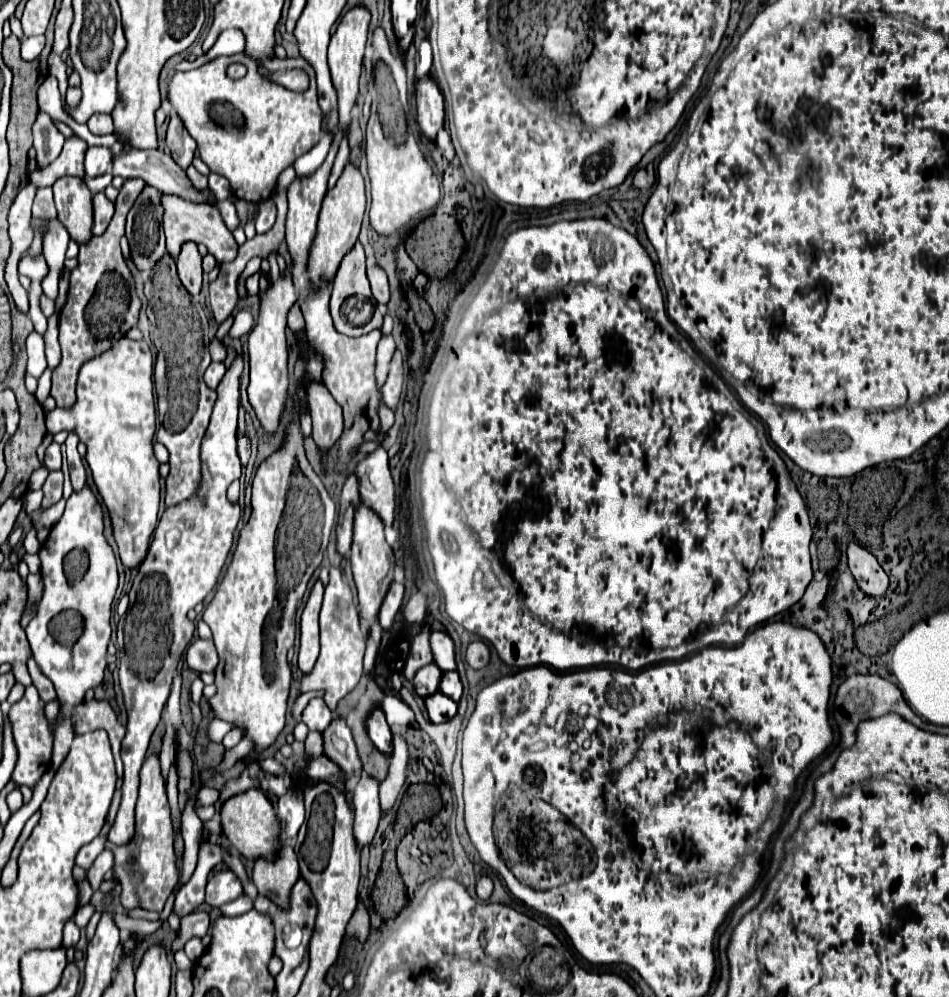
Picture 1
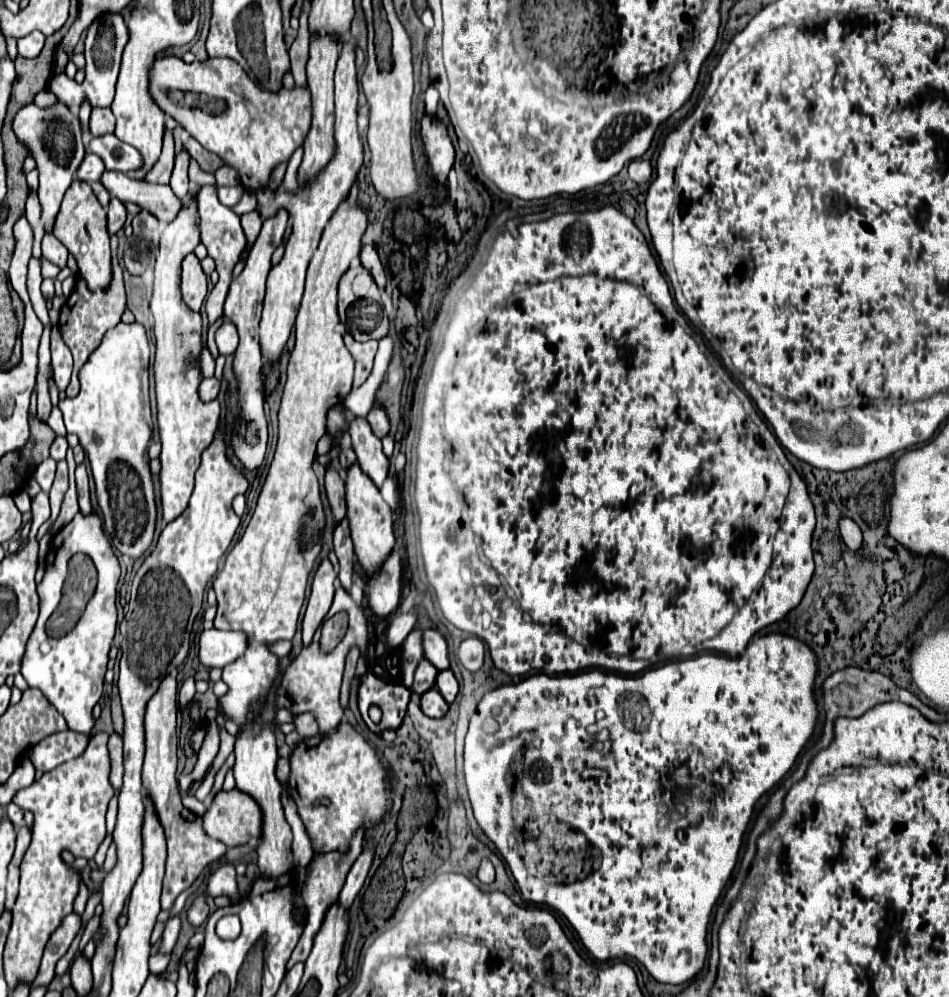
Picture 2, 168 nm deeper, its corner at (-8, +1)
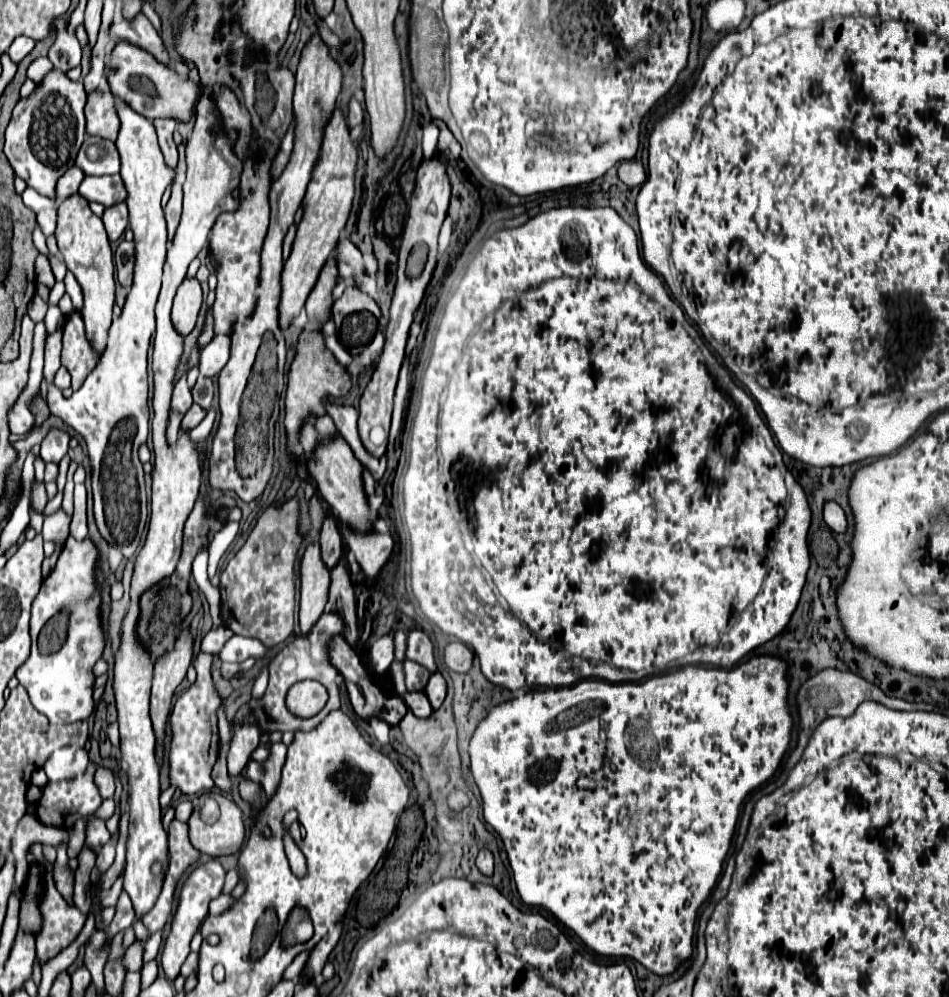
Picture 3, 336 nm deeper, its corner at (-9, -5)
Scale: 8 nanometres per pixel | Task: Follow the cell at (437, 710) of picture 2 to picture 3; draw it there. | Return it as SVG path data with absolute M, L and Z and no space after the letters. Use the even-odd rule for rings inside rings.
M406 693L404 701L408 705L408 709L416 715L416 717L430 717L432 715L432 705L428 701L428 697L424 693Z

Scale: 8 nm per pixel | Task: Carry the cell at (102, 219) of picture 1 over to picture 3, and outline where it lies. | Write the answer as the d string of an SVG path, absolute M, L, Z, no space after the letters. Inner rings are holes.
M112 205L104 211L102 221L106 225L108 231L108 239L110 241L118 241L120 235L124 233L124 229L128 227L128 209L126 205Z

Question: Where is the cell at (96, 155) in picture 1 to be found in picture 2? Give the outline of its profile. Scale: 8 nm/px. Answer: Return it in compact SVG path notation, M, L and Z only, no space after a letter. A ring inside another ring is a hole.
M87 153L81 167L77 169L77 177L81 181L85 181L85 183L93 183L93 181L99 181L103 171L105 171L105 167L103 167L101 159L97 155L93 155L93 153Z

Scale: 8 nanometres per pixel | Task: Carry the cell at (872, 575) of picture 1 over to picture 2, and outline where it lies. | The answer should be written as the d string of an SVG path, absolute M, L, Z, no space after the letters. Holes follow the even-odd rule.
M841 517L839 519L839 533L849 549L861 549L861 539L863 539L861 529L857 527L857 523L853 523L853 519Z

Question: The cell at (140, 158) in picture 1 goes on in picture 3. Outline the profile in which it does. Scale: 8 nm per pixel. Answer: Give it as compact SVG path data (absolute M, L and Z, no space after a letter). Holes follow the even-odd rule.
M86 137L78 151L76 165L86 175L116 175L120 173L120 155L112 141L102 137Z

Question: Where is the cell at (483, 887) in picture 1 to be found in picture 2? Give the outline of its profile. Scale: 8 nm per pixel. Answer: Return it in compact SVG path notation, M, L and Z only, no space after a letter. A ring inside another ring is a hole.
M483 859L481 861L481 867L479 867L479 881L489 885L495 881L495 869L493 869L493 863L489 859Z

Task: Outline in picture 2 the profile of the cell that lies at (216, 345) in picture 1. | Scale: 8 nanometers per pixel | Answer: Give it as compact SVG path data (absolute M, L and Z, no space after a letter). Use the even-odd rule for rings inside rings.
M203 347L203 349L201 349L201 359L199 359L199 367L201 367L201 379L213 377L213 373L215 373L215 361L213 361L211 353L207 351L207 347Z

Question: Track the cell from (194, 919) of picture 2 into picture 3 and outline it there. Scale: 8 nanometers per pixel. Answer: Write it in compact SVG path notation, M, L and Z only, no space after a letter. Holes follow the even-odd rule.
M208 861L208 863L202 863L198 865L186 879L182 891L180 891L180 903L178 903L178 909L176 909L176 915L172 919L172 929L170 929L170 935L166 937L164 941L164 949L162 949L162 959L160 959L160 965L166 973L168 979L176 979L178 973L180 973L180 967L182 963L186 961L188 953L190 953L190 941L194 937L194 933L200 929L202 921L206 919L208 915L208 903L216 897L222 895L222 887L224 887L224 879L226 879L226 869L218 863L218 861Z

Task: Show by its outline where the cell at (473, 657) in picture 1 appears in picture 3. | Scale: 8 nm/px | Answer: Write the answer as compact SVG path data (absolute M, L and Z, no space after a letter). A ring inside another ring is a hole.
M454 641L446 647L444 661L446 661L448 669L452 669L456 673L468 673L472 669L472 663L474 663L474 653L464 643Z

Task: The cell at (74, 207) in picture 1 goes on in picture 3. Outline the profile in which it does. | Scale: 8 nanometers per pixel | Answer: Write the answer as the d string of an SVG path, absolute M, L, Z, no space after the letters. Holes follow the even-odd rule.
M70 195L64 199L58 207L58 225L54 233L58 241L58 249L64 257L64 263L68 271L74 273L76 281L80 283L84 291L84 307L82 307L82 317L86 325L86 337L90 337L90 343L100 349L104 349L106 343L106 333L112 323L112 307L116 299L116 281L114 281L114 259L112 259L112 249L110 241L104 229L104 223L100 217L96 217L88 201L82 195Z

